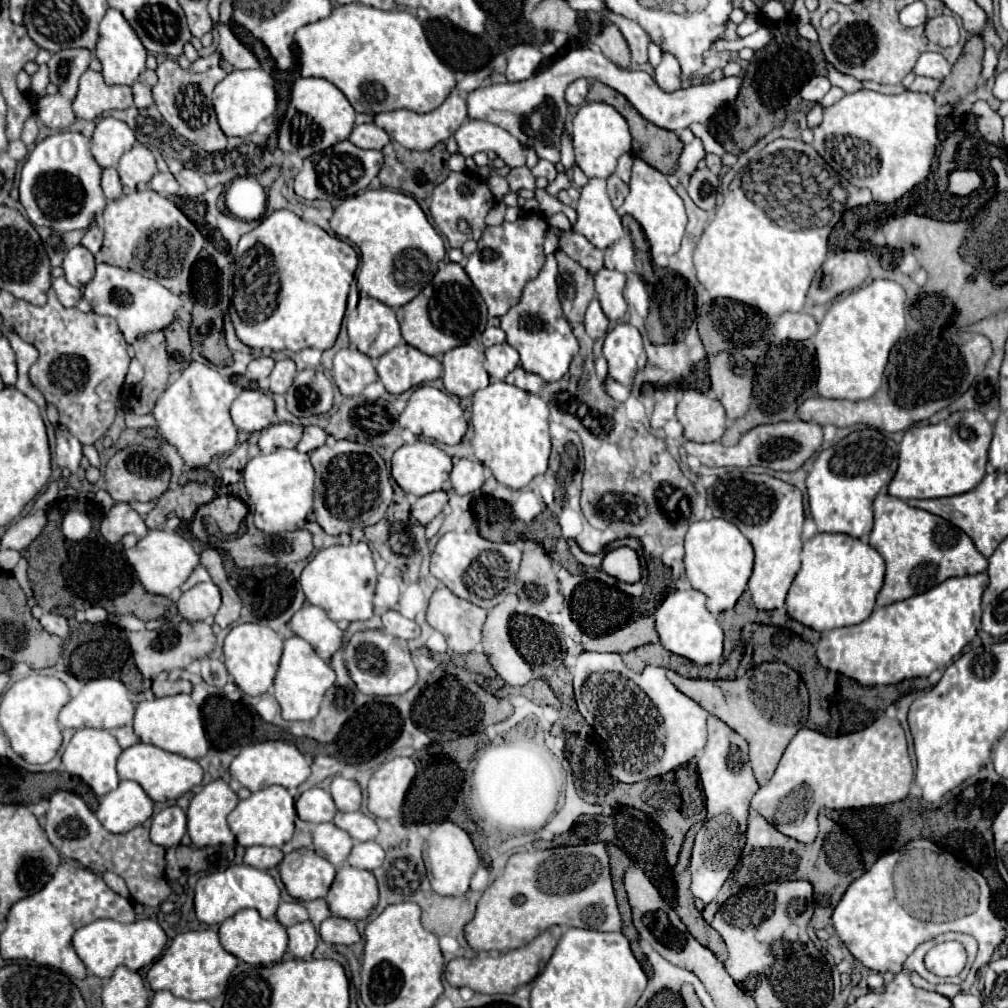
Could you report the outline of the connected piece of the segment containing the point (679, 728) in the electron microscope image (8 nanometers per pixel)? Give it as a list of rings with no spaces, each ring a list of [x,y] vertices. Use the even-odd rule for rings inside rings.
[[[583,652],[579,658],[577,658],[577,664],[573,668],[573,686],[575,686],[575,700],[577,700],[577,706],[579,706],[579,712],[583,714],[585,722],[605,740],[607,748],[611,750],[611,756],[613,756],[613,762],[617,768],[613,768],[611,776],[617,780],[617,782],[623,782],[623,784],[635,784],[635,782],[641,782],[641,780],[647,780],[647,778],[655,778],[655,776],[663,776],[683,764],[687,764],[691,758],[695,758],[703,748],[705,748],[705,740],[707,740],[707,716],[709,712],[703,710],[697,702],[693,702],[691,698],[687,698],[685,694],[681,694],[665,676],[665,668],[659,668],[659,666],[647,666],[641,674],[635,674],[633,670],[629,670],[621,656],[619,654],[599,654],[599,652]]]

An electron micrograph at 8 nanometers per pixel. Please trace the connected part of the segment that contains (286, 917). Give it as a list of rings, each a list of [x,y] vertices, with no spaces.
[[[281,902],[277,908],[277,920],[289,928],[291,924],[305,922],[307,920],[307,910],[299,902]]]

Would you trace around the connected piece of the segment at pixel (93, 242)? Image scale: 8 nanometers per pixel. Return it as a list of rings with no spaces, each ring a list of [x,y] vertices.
[[[91,224],[89,230],[85,232],[83,240],[81,240],[81,246],[85,246],[91,254],[97,254],[97,250],[101,248],[101,242],[103,242],[103,232],[97,224]]]

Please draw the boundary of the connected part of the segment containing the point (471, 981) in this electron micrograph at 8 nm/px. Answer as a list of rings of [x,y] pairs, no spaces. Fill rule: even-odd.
[[[553,926],[553,928],[545,930],[543,934],[539,934],[533,942],[525,944],[523,948],[509,950],[509,952],[499,954],[499,956],[475,958],[473,962],[467,958],[455,958],[445,966],[445,980],[453,988],[467,986],[479,994],[513,994],[517,988],[529,984],[539,974],[543,964],[551,958],[561,934],[563,934],[563,930],[559,926]]]

